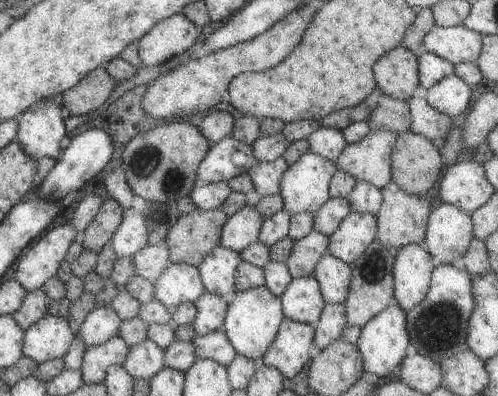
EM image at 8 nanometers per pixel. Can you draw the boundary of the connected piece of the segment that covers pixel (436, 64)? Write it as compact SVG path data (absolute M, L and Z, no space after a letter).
M419 51L417 55L418 86L412 94L412 98L423 98L424 92L436 84L438 80L453 74L454 65L435 54Z

